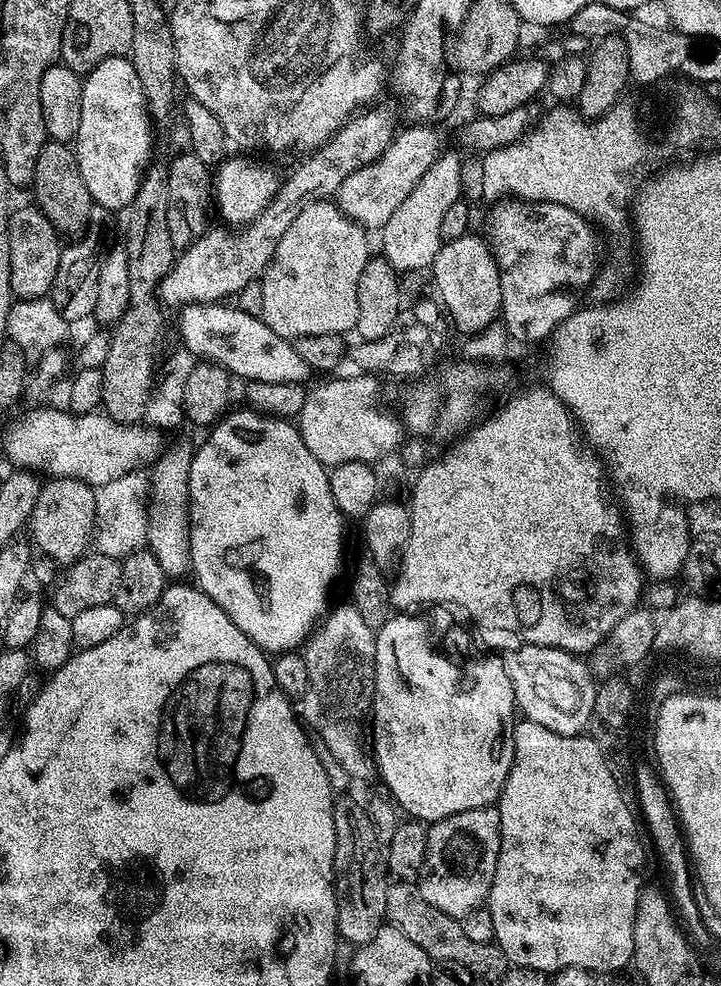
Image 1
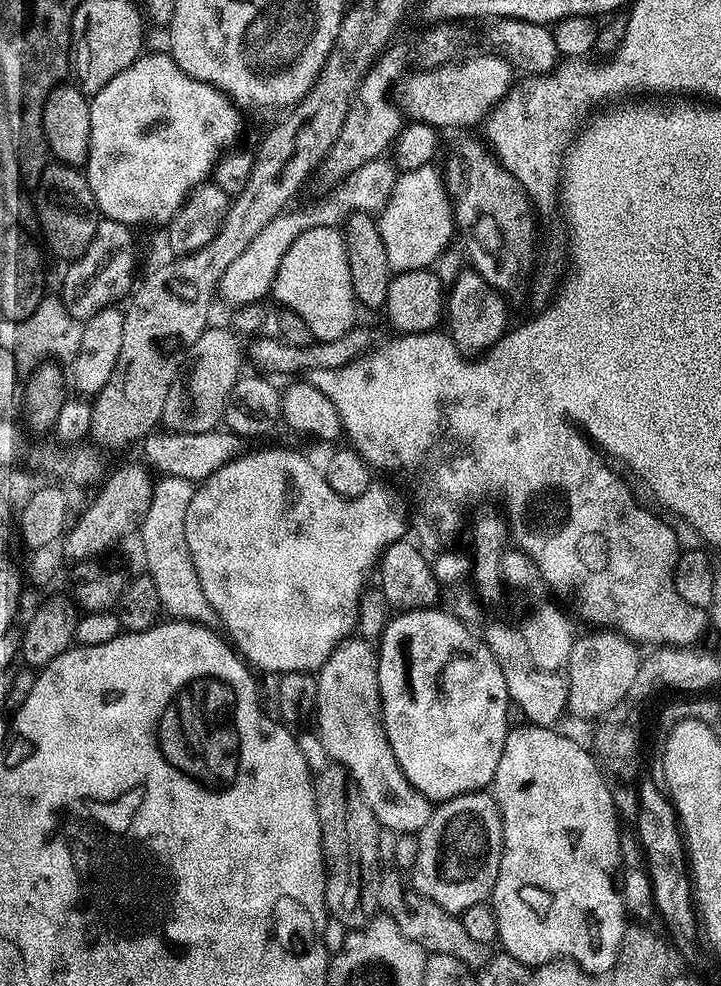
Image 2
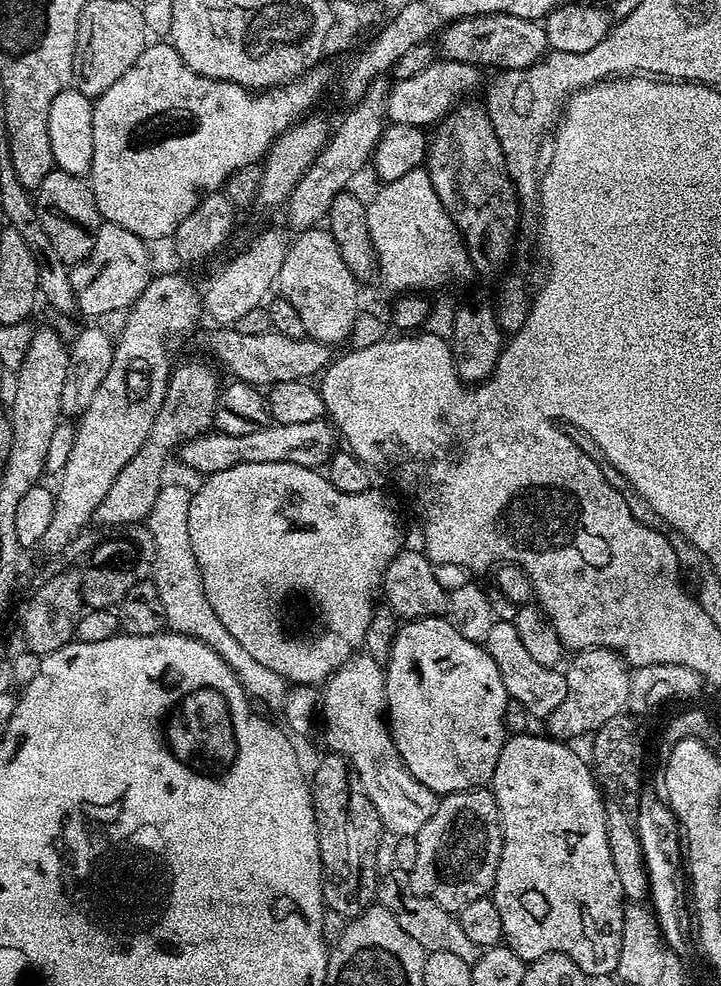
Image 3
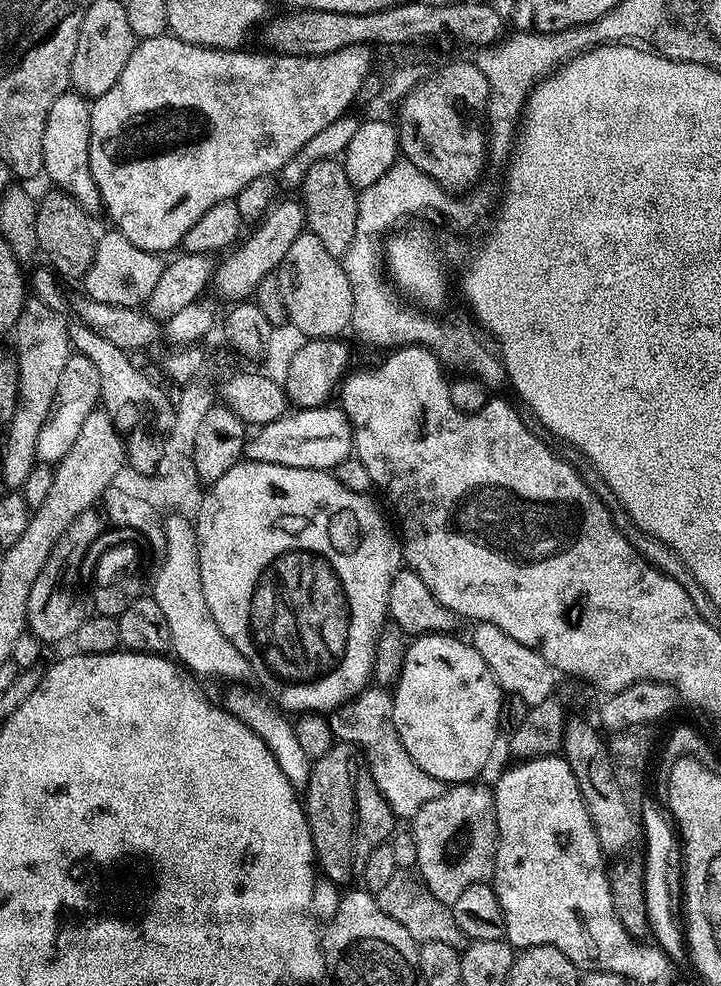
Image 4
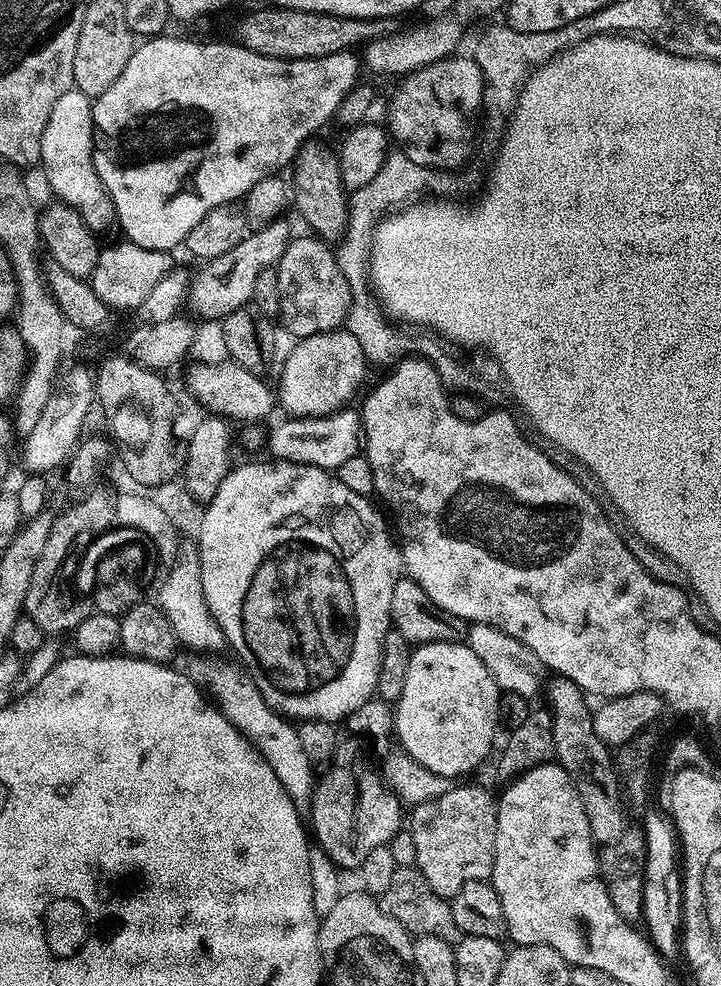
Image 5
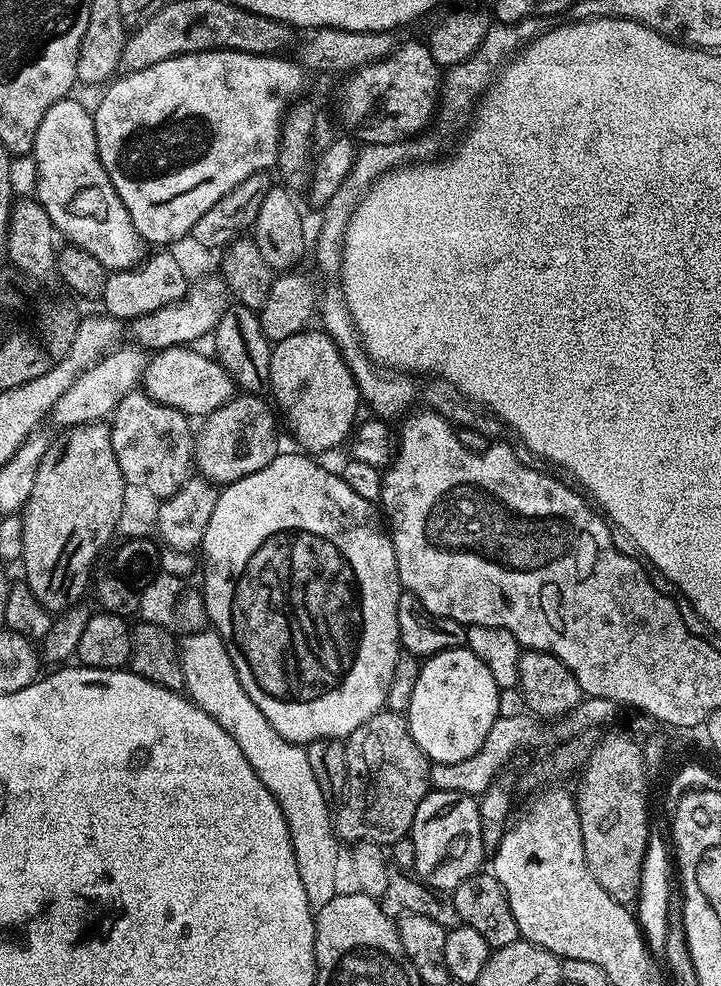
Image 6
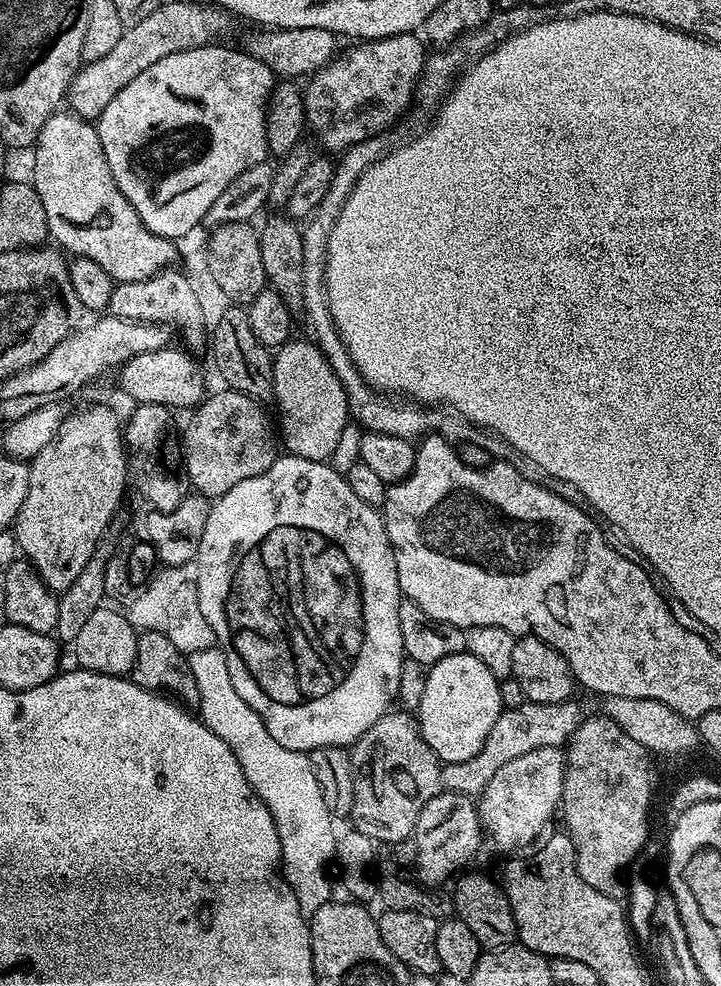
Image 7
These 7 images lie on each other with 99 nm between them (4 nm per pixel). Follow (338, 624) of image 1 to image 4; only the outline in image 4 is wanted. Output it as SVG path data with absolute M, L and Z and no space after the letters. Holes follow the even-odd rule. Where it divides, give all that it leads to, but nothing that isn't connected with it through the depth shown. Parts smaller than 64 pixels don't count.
M365 686L328 716L328 725L332 728L332 735L337 741L355 746L362 753L363 763L369 774L372 775L372 780L378 786L378 790L383 794L384 800L392 807L393 817L411 818L418 814L418 810L422 806L426 806L426 802L434 802L434 798L442 795L446 791L446 785L443 780L435 780L430 774L426 774L426 770L422 770L418 766L418 762L414 762L414 758L410 758L406 746L402 746L402 738L391 721L392 697L393 693L383 687Z

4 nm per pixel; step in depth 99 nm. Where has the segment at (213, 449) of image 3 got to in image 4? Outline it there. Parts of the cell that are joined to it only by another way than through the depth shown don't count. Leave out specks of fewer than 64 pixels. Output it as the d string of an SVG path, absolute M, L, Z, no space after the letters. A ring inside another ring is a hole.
M339 406L301 408L289 411L274 422L259 425L252 437L247 437L243 445L244 460L270 462L278 466L295 468L322 468L335 470L338 462L353 455L352 424L348 421L344 409Z

